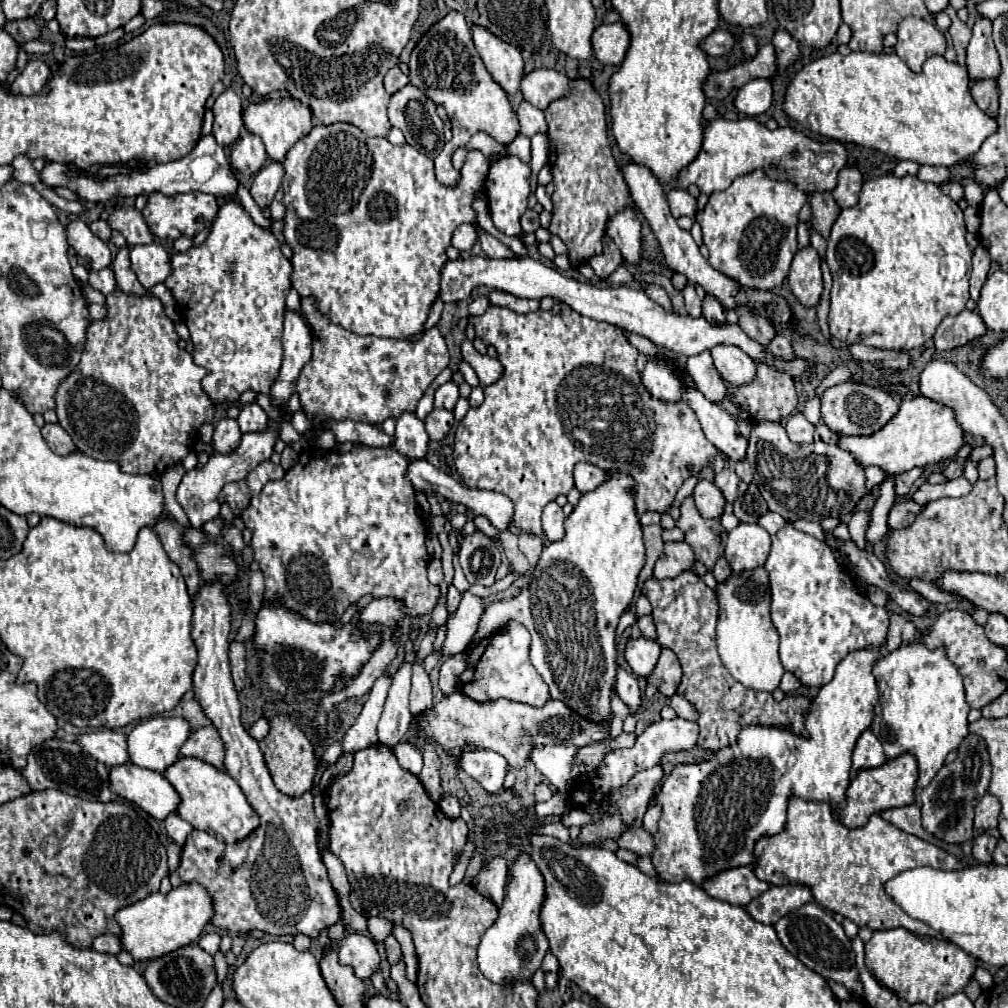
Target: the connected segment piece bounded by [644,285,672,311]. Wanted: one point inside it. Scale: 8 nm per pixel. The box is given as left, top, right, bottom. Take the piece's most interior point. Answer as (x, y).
(656, 293)

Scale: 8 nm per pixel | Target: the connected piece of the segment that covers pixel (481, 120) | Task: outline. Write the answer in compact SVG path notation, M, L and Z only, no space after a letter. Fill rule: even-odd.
M448 13L430 31L426 31L426 35L414 47L408 65L410 65L408 77L412 85L424 91L426 97L430 97L436 105L442 103L452 123L454 137L444 145L442 153L434 159L436 179L440 183L456 185L460 173L452 167L450 157L454 149L468 143L468 139L474 133L484 131L492 139L496 139L500 145L510 145L520 135L520 123L518 123L516 113L512 111L508 95L492 79L482 59L478 57L474 41L472 41L472 31L466 19L462 17L462 13Z

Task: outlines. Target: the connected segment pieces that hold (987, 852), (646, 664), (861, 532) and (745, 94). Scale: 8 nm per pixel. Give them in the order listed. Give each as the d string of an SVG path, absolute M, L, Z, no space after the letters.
M982 833L982 835L978 835L978 837L974 839L972 855L976 857L976 861L988 863L988 861L992 861L992 851L994 851L994 847L996 847L996 837Z
M640 637L640 639L630 639L628 641L624 657L626 657L628 665L632 667L634 675L648 677L648 675L652 675L656 663L658 663L660 651L662 651L662 647L656 641Z
M858 511L852 515L848 523L848 529L851 539L855 541L860 549L865 549L866 547L865 533L870 519L870 511Z
M754 79L748 81L744 87L738 89L734 107L744 113L746 117L758 117L772 105L772 85L768 79Z

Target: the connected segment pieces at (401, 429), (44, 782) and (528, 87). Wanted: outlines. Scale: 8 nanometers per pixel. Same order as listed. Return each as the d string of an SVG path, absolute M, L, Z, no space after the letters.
M402 413L396 419L396 449L402 453L408 461L422 459L428 451L428 433L424 429L424 423L416 417L416 413Z
M50 739L44 745L38 745L28 757L26 769L20 771L28 781L32 791L58 789L68 795L82 797L86 801L116 801L118 795L110 789L110 767L92 759L78 743L64 739Z
M536 69L530 75L524 75L520 91L528 103L544 111L552 101L558 101L570 93L568 83L568 75L554 69Z

